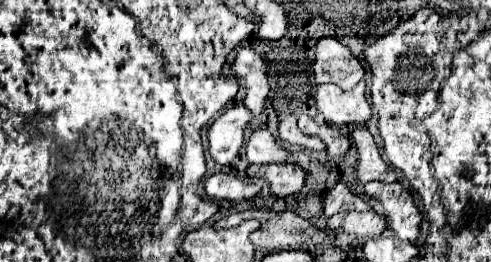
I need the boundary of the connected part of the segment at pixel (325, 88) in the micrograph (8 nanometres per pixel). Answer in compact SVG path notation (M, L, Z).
M365 80L353 90L343 90L337 84L321 84L315 94L315 108L325 124L333 126L359 126L371 116L365 100Z

